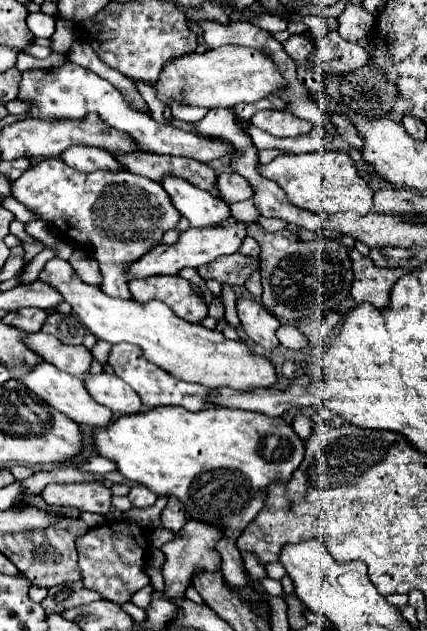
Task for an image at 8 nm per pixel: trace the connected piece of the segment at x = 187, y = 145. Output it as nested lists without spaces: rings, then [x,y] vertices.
[[[66,62],[54,70],[26,70],[22,72],[18,98],[28,102],[28,118],[34,120],[84,120],[88,114],[98,114],[110,128],[128,134],[140,150],[156,154],[186,156],[198,162],[210,162],[214,158],[224,158],[232,154],[232,146],[222,140],[206,140],[204,136],[184,132],[172,122],[158,122],[148,112],[140,112],[134,104],[124,98],[116,86],[100,78],[92,70],[86,70],[74,62]]]

